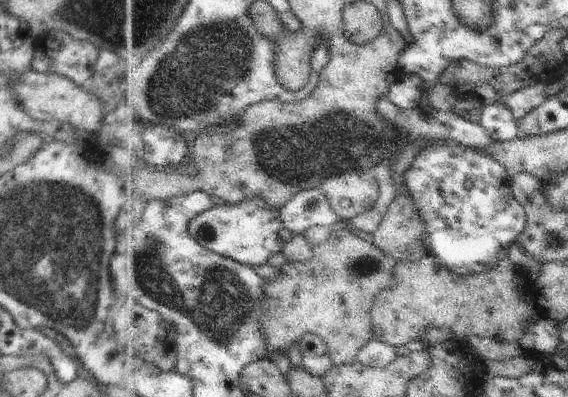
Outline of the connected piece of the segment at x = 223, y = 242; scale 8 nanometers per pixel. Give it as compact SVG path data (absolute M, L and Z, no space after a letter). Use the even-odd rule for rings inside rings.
M252 196L235 204L218 201L217 206L205 211L192 222L191 234L214 251L260 267L266 265L274 255L286 251L288 242L280 235L285 227L281 209L271 206L264 196Z

